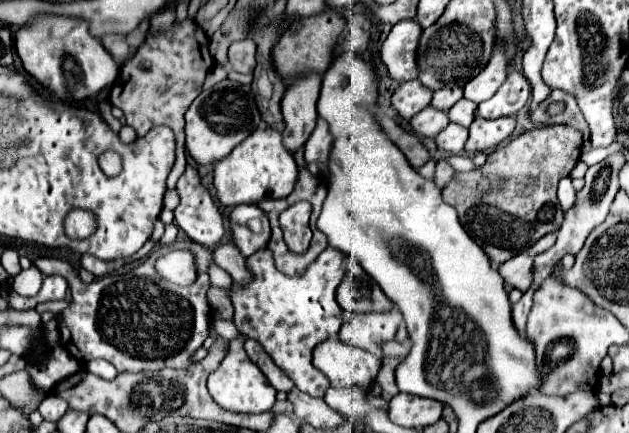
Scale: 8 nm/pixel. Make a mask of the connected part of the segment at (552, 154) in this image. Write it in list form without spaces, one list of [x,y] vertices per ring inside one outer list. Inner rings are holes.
[[[539,127],[493,151],[479,171],[457,173],[455,179],[443,189],[445,203],[453,205],[459,211],[463,229],[485,251],[495,267],[515,257],[517,253],[527,251],[529,241],[537,241],[547,233],[559,231],[563,223],[563,211],[555,195],[557,183],[567,177],[579,161],[579,145],[583,145],[583,139],[581,133],[573,127]],[[483,173],[487,173],[491,181],[495,181],[499,175],[505,175],[509,177],[509,183],[505,189],[497,189],[497,183],[493,183],[493,191],[489,195],[483,195],[477,191],[477,179]],[[541,209],[543,221],[539,219]]]

